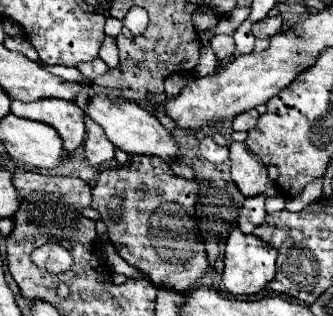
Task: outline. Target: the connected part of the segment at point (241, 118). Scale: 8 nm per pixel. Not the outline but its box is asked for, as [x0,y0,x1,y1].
[235,110,259,130]

